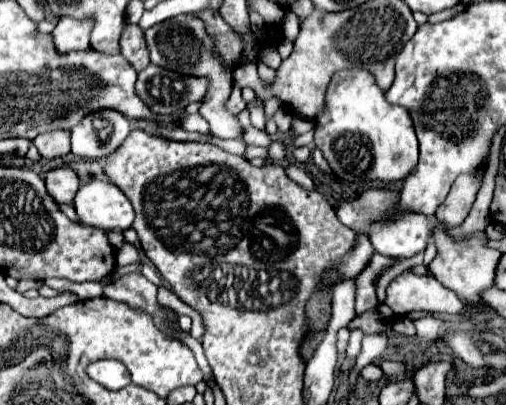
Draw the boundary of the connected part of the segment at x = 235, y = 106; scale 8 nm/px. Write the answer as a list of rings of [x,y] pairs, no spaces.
[[[234,86],[234,90],[232,90],[232,96],[230,96],[230,100],[228,100],[228,108],[230,108],[232,114],[238,114],[240,110],[246,108],[246,102],[244,102],[238,86]]]

